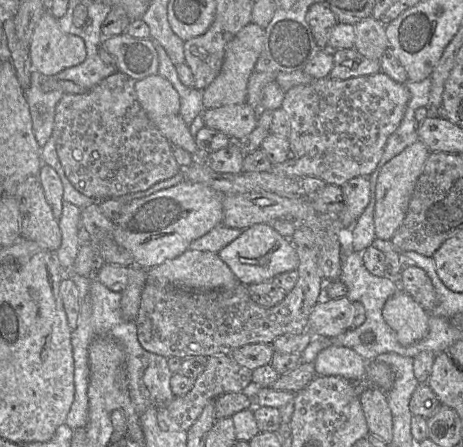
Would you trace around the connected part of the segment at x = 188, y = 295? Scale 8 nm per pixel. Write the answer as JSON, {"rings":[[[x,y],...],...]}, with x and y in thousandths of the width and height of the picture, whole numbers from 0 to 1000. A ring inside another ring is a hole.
{"rings":[[[637,550],[637,557],[646,577],[641,633],[603,680],[585,689],[551,678],[525,635],[514,635],[503,649],[313,638],[292,718],[302,772],[315,785],[356,801],[395,805],[430,794],[497,794],[503,783],[529,772],[585,770],[611,747],[663,740],[670,698],[700,664],[704,631],[689,613],[680,566],[659,550]]]}

